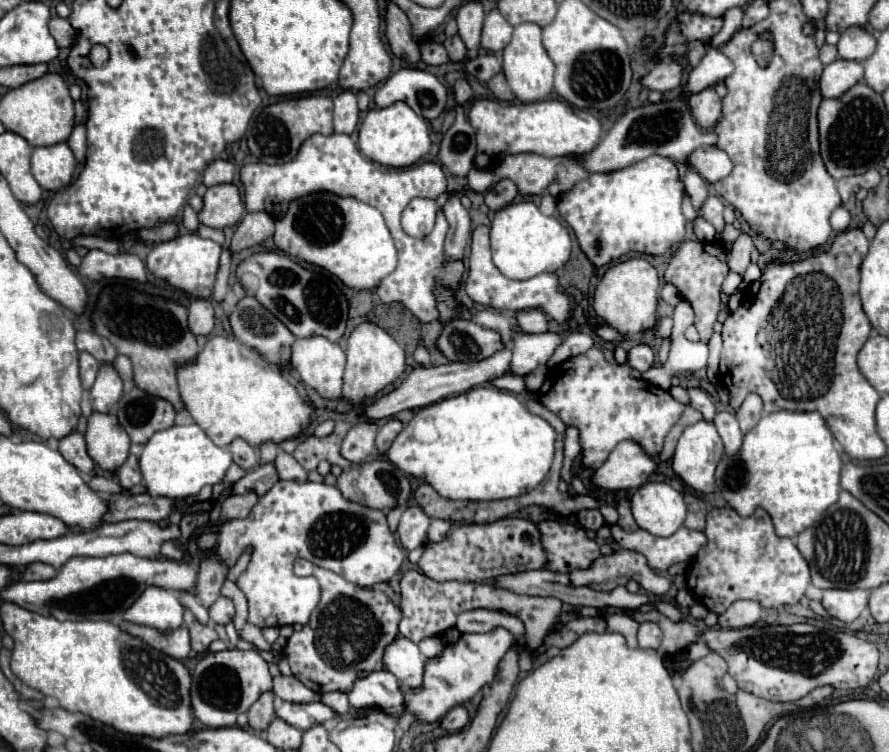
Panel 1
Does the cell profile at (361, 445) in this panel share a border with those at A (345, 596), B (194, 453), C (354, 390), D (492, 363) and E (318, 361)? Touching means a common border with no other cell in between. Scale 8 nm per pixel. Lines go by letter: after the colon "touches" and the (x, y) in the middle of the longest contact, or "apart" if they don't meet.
A: apart
B: apart
C: apart
D: touches (371, 419)
E: apart

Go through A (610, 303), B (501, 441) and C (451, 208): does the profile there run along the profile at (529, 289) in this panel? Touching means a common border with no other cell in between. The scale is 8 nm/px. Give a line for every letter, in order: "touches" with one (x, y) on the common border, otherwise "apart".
A: apart
B: apart
C: touches (469, 242)

